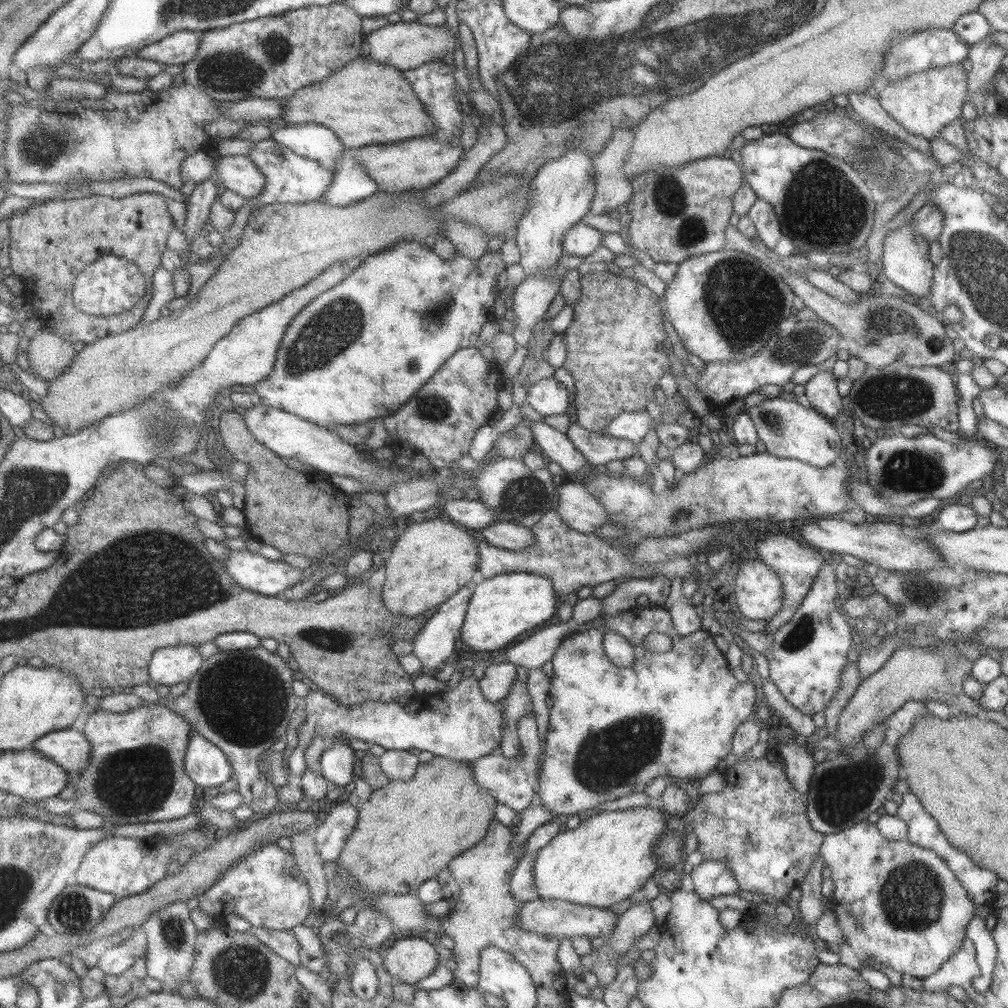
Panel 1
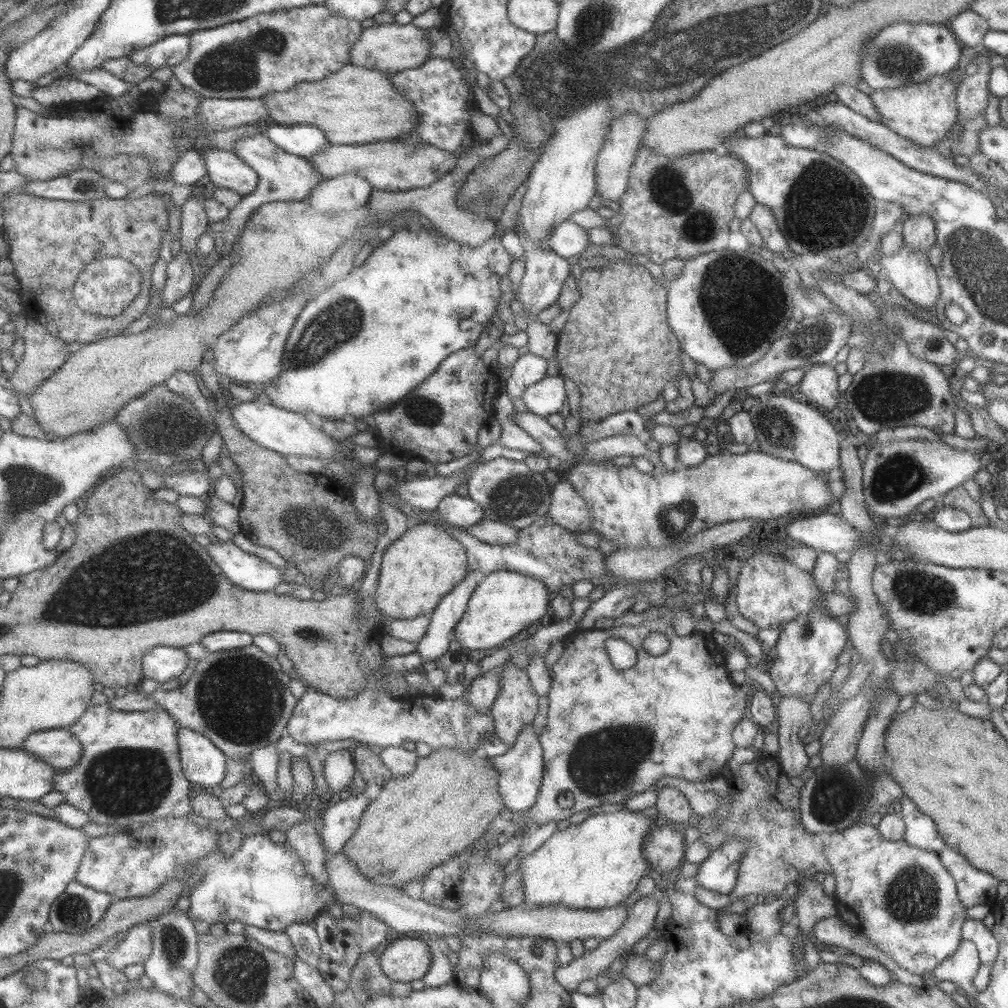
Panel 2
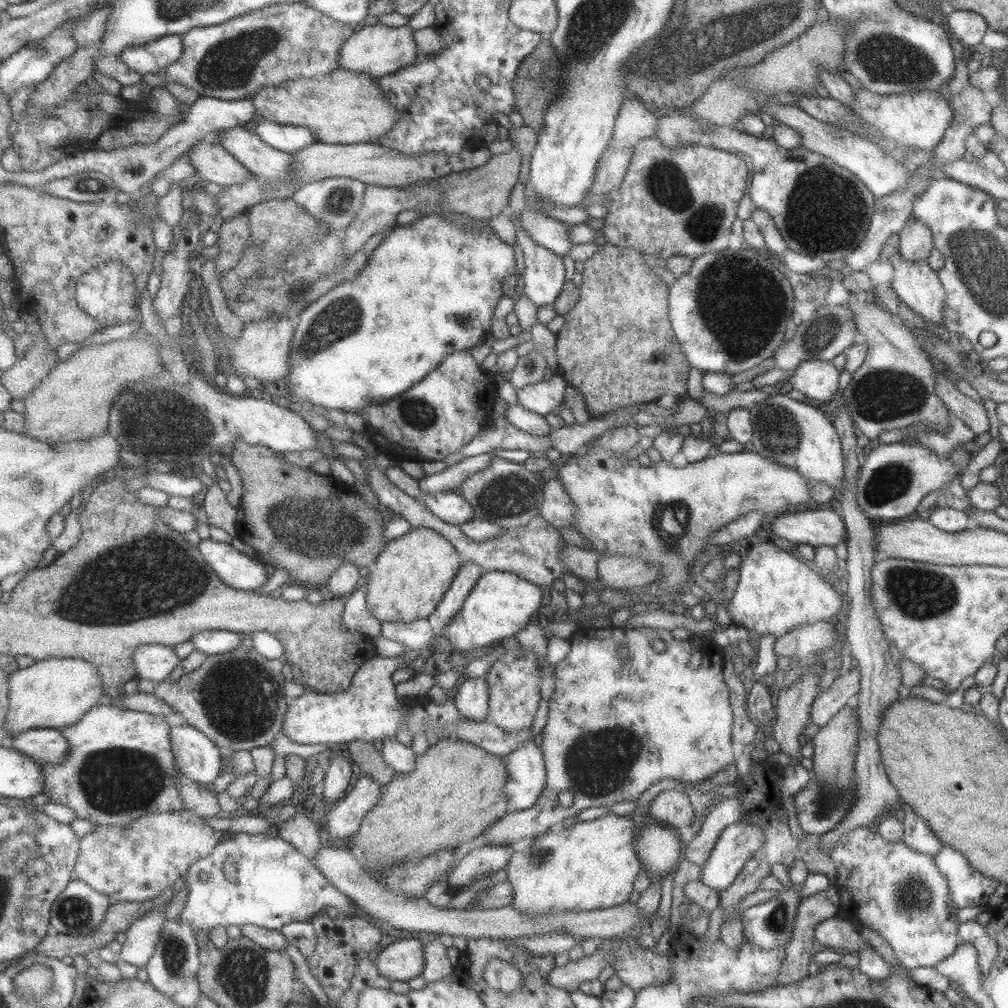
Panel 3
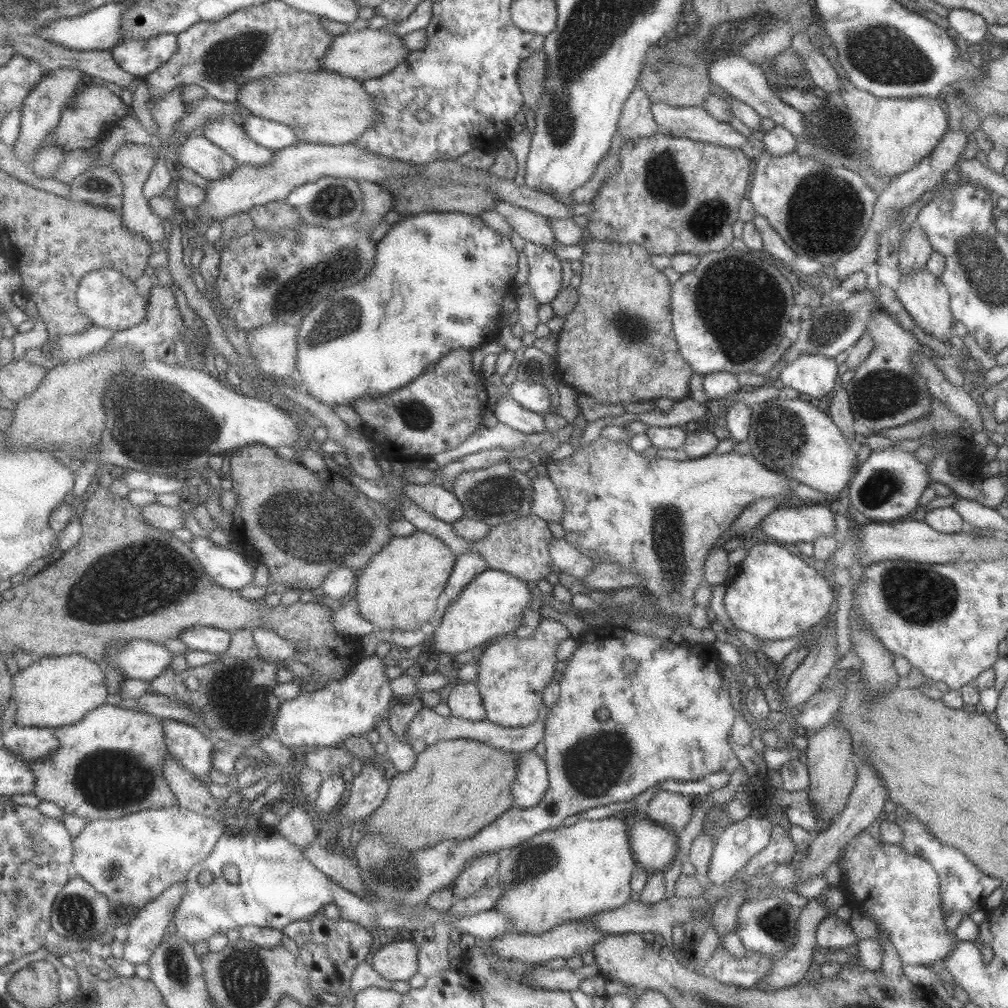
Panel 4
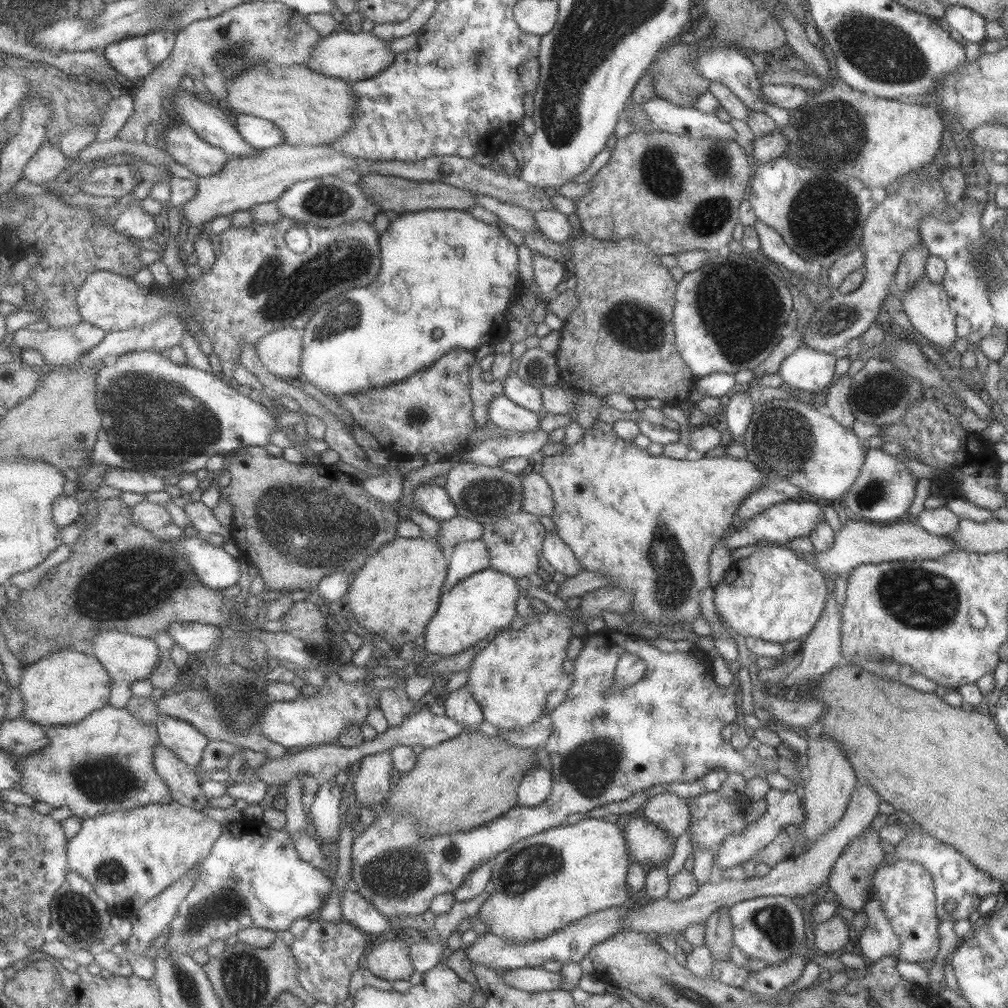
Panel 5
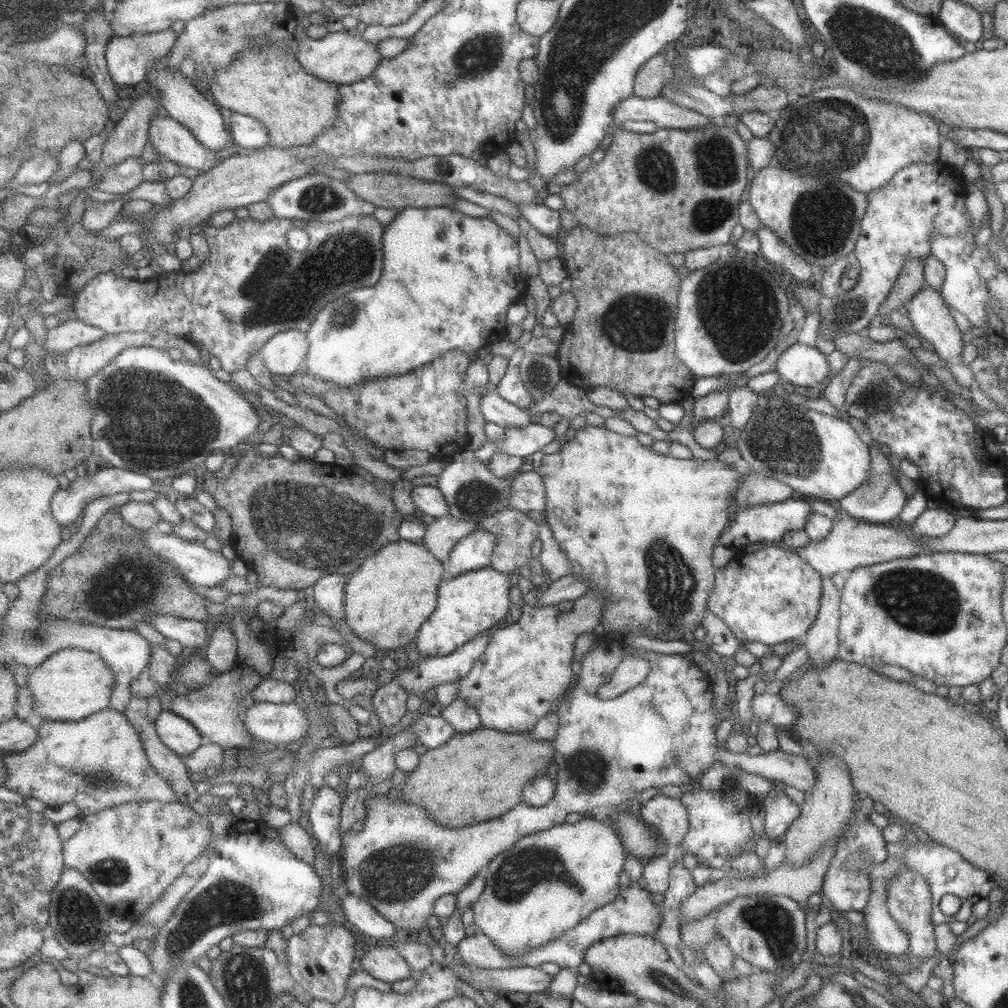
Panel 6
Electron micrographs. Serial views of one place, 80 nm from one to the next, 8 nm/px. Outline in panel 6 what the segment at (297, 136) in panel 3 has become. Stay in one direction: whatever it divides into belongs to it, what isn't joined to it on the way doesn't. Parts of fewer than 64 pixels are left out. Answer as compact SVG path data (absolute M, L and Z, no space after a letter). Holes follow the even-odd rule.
M232 113L229 129L234 142L239 147L253 148L257 151L268 145L269 129L256 118L241 113Z

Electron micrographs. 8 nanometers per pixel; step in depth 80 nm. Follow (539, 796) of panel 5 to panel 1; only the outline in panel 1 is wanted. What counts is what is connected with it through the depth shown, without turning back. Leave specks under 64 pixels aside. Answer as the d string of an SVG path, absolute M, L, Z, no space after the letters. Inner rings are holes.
M531 712L531 715L525 715L519 719L517 732L518 741L521 744L520 750L522 750L518 757L505 758L502 754L493 752L491 755L478 758L472 765L474 766L479 786L487 788L499 800L500 804L511 808L515 812L522 813L537 797L533 787L535 787L536 778L538 778L539 773L538 754L542 752L542 744L538 736L533 712Z

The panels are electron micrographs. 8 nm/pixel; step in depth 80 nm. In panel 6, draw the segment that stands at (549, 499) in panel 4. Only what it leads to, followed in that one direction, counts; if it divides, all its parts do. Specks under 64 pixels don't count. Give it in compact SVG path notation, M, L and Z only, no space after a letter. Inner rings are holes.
M535 470L527 472L517 472L511 476L510 480L510 491L508 498L508 508L517 510L519 512L527 513L531 510L537 510L543 512L545 506L544 488L543 481L539 473Z

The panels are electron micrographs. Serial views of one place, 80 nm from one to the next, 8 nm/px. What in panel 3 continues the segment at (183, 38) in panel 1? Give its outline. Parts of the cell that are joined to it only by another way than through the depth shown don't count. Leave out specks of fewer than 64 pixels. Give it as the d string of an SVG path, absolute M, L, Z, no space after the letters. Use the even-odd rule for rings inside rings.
M167 35L143 46L130 46L121 58L139 74L160 73L166 66L178 62L183 54L182 35Z

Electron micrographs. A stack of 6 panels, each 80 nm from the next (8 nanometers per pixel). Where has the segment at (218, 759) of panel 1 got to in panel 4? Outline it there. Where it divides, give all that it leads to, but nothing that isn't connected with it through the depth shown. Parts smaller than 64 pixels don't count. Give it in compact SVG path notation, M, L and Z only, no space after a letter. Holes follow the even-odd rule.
M164 720L166 726L167 746L171 756L186 766L199 779L207 781L212 768L212 752L216 742L195 726Z

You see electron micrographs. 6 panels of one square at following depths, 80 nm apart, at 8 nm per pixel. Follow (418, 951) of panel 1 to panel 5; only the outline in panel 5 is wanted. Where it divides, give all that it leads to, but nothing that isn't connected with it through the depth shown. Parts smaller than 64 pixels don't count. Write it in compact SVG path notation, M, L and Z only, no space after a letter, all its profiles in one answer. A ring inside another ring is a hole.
M393 936L374 941L370 953L366 956L366 968L375 976L394 981L412 980L416 971L410 957L410 947L404 941Z

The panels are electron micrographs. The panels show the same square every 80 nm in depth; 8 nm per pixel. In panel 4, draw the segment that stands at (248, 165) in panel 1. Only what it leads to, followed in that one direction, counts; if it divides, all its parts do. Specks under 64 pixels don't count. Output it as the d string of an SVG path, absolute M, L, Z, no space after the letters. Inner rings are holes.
M191 133L177 148L178 164L207 180L229 178L238 171L238 161L203 133Z

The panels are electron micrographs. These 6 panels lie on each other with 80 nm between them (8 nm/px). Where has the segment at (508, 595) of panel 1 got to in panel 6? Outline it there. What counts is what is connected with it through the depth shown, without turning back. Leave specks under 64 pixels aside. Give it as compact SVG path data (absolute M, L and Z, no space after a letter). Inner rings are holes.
M494 566L456 576L445 577L439 585L439 606L423 623L415 640L419 653L431 656L449 656L482 632L496 630L497 625L505 624L505 614L509 610L507 594L509 582L504 572Z

